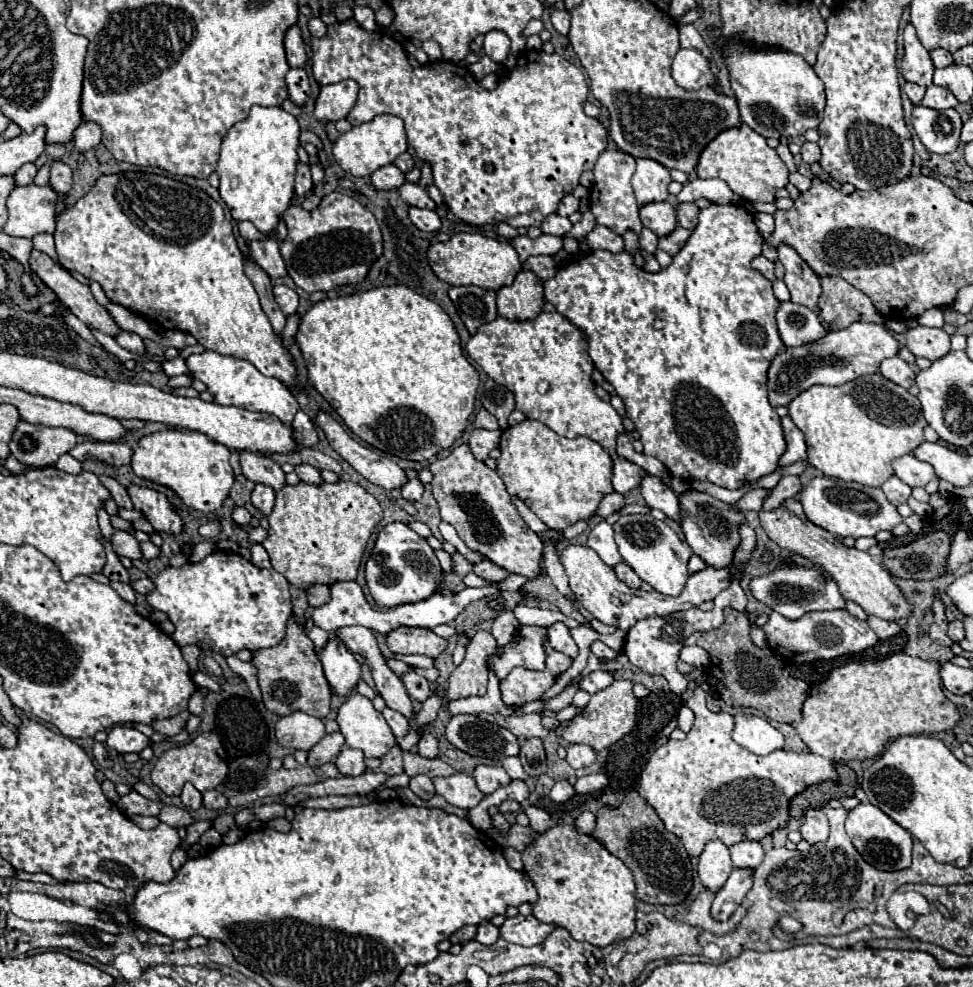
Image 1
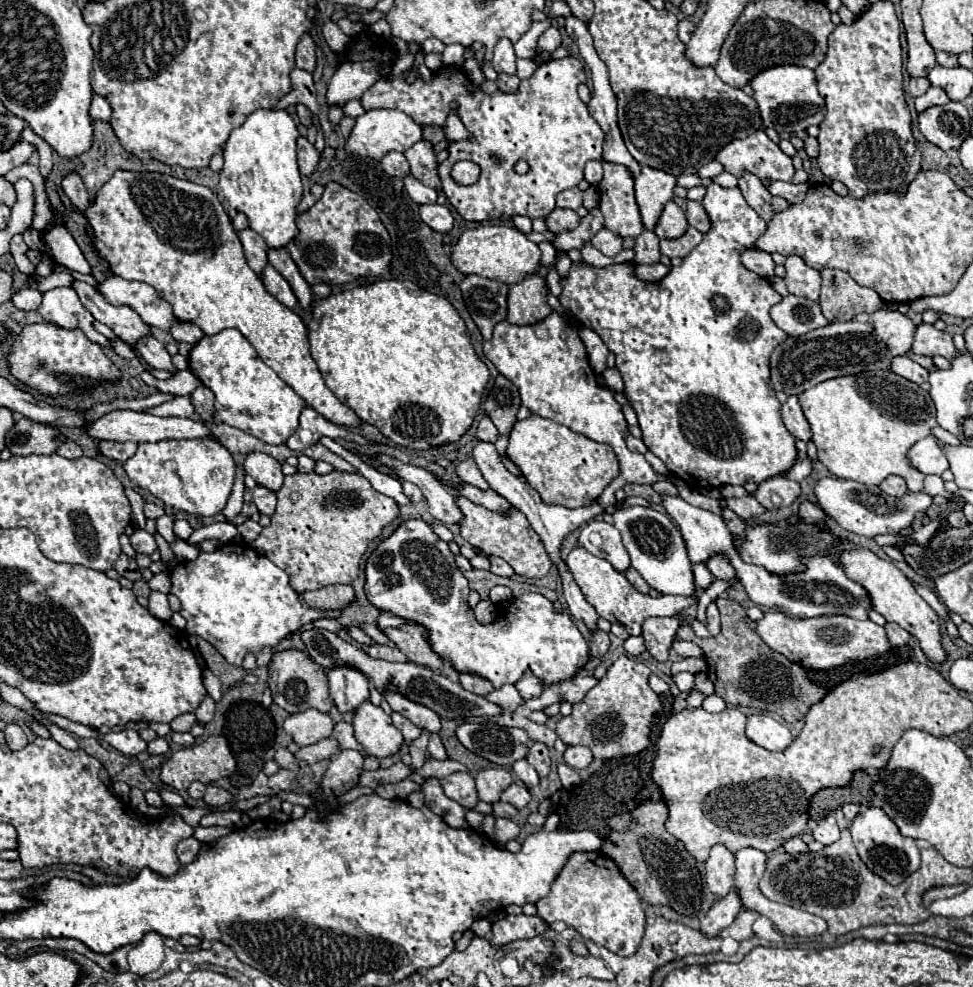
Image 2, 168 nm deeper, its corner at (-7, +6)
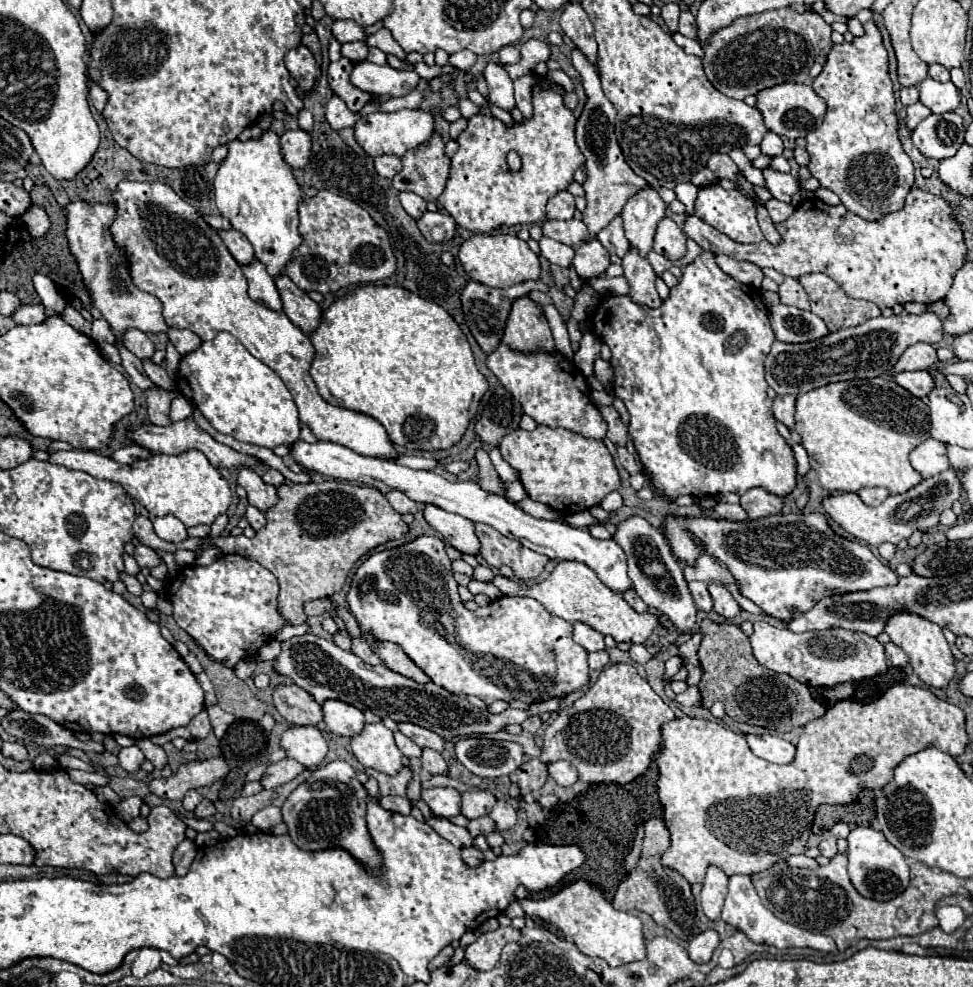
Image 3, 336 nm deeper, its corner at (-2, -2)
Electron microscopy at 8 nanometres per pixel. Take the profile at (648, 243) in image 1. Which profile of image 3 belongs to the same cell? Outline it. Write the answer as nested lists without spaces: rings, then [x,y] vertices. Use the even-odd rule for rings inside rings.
[[[630,249],[624,259],[622,259],[622,267],[624,267],[624,277],[630,283],[630,297],[632,301],[636,301],[638,305],[646,305],[646,307],[658,307],[662,303],[662,299],[658,297],[656,289],[654,289],[654,281],[656,281],[656,273],[650,265],[650,261],[646,257],[642,257],[636,249]]]

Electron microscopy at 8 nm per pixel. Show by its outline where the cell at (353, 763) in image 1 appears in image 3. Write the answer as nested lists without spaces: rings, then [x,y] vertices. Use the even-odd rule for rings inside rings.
[[[332,761],[316,771],[286,799],[282,805],[282,817],[288,825],[292,841],[306,851],[318,851],[328,847],[342,847],[350,851],[368,871],[378,873],[382,857],[374,847],[366,829],[366,801],[368,793],[356,779],[356,771],[346,761]]]

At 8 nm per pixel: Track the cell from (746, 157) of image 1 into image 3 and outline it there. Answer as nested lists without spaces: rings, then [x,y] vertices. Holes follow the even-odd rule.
[[[772,167],[762,169],[762,173],[764,173],[764,179],[766,179],[766,187],[768,187],[768,191],[770,191],[772,197],[778,199],[778,201],[786,201],[786,203],[790,203],[792,195],[800,191],[800,185],[798,185],[798,181],[796,181],[792,175],[780,173],[780,171],[772,169]]]

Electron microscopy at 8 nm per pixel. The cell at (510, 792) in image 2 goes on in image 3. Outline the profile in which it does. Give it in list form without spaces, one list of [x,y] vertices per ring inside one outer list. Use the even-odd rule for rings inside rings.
[[[496,801],[496,805],[492,807],[492,819],[496,821],[496,827],[498,831],[504,831],[504,829],[510,829],[514,823],[516,823],[516,809],[508,803],[508,801]]]

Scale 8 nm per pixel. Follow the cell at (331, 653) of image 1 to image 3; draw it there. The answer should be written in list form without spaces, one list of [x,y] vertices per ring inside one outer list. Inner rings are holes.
[[[328,699],[324,701],[322,709],[324,709],[324,723],[336,735],[354,737],[364,727],[364,713],[354,705],[348,705],[338,699]]]

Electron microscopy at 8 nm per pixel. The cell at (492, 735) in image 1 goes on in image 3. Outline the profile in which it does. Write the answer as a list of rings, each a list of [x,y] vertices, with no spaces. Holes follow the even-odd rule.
[[[464,737],[454,743],[456,759],[478,777],[510,775],[524,763],[522,745],[488,737]]]

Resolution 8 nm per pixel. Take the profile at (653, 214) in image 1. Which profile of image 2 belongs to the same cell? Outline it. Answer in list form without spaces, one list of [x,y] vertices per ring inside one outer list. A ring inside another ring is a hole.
[[[669,201],[659,217],[659,223],[655,227],[655,235],[659,239],[677,239],[687,231],[689,223],[685,219],[685,213],[679,205],[675,205],[673,201]]]

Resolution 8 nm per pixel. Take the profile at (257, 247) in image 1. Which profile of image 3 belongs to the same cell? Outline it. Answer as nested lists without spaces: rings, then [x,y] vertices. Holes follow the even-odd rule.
[[[286,273],[278,275],[274,281],[280,291],[280,297],[284,303],[284,313],[288,315],[288,319],[296,327],[300,327],[306,335],[310,335],[320,323],[320,305],[314,303],[302,289],[298,289],[294,285],[294,281],[290,281],[290,277],[286,277]]]

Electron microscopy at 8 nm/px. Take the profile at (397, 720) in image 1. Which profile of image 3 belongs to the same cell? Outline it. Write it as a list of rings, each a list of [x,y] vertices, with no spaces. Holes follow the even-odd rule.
[[[400,731],[394,733],[394,739],[396,739],[396,745],[398,749],[406,755],[406,757],[420,757],[422,755],[422,749],[418,745],[414,745],[414,741],[410,741],[406,735],[402,735]]]

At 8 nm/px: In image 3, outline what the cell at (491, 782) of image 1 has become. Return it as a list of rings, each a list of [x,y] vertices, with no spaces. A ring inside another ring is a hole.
[[[466,791],[462,793],[462,815],[468,819],[488,815],[494,803],[496,797],[490,791]]]

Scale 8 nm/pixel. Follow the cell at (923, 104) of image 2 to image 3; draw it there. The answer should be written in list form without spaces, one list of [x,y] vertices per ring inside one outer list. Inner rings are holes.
[[[920,101],[918,103],[914,103],[914,105],[910,105],[910,107],[906,107],[906,125],[908,125],[908,129],[914,129],[922,119],[926,119],[928,115],[930,115],[930,109],[926,109],[926,105],[922,105]]]

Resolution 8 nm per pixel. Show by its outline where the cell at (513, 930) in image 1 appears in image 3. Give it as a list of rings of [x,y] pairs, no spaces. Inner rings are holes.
[[[498,927],[496,931],[482,933],[476,943],[466,947],[466,957],[464,959],[472,967],[476,967],[480,971],[488,971],[498,963],[502,947],[506,943],[520,941],[520,937],[522,937],[522,933],[514,927]]]

